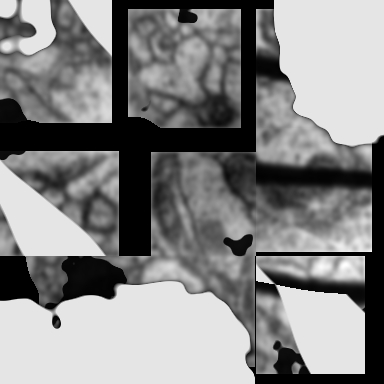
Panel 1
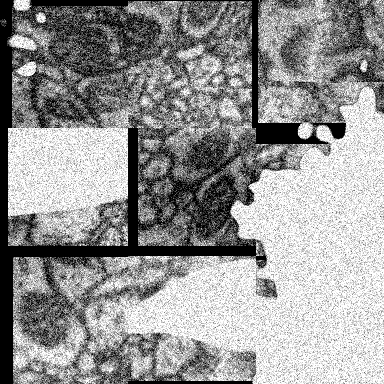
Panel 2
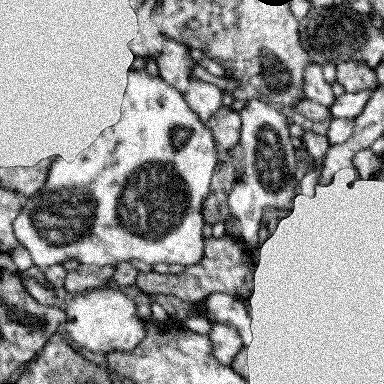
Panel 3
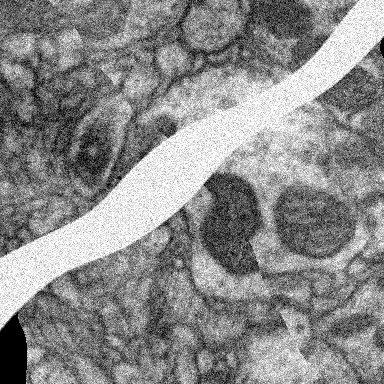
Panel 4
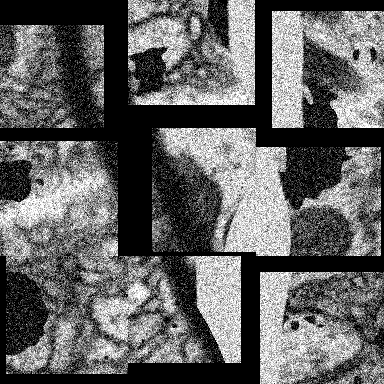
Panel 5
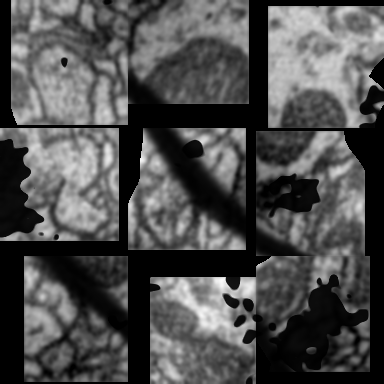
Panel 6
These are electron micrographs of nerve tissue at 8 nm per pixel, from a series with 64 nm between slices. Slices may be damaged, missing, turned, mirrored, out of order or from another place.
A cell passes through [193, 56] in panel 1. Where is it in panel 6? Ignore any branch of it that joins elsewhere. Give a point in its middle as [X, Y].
[32, 331]

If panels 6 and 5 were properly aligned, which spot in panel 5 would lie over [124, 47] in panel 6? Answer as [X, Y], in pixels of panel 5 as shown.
[99, 290]

